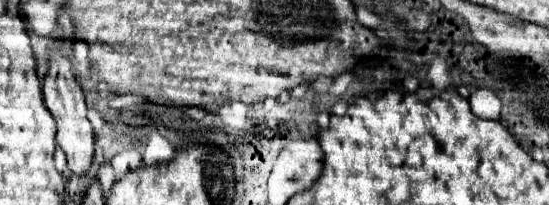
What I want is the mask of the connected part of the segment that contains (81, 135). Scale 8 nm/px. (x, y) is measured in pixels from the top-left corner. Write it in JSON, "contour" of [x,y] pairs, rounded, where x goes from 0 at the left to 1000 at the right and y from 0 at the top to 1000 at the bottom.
{"contour":[[[77,180],[73,190],[80,220],[87,220],[87,259],[91,259],[91,307],[87,307],[87,356],[80,376],[80,502],[91,532],[95,571],[106,600],[106,707],[117,727],[120,766],[124,766],[124,805],[135,844],[157,844],[171,756],[171,649],[168,649],[168,610],[157,571],[157,493],[153,493],[153,444],[146,424],[146,405],[138,395],[135,366],[120,356],[131,327],[128,278],[113,268],[113,229],[117,229],[117,190],[109,180]]]}

